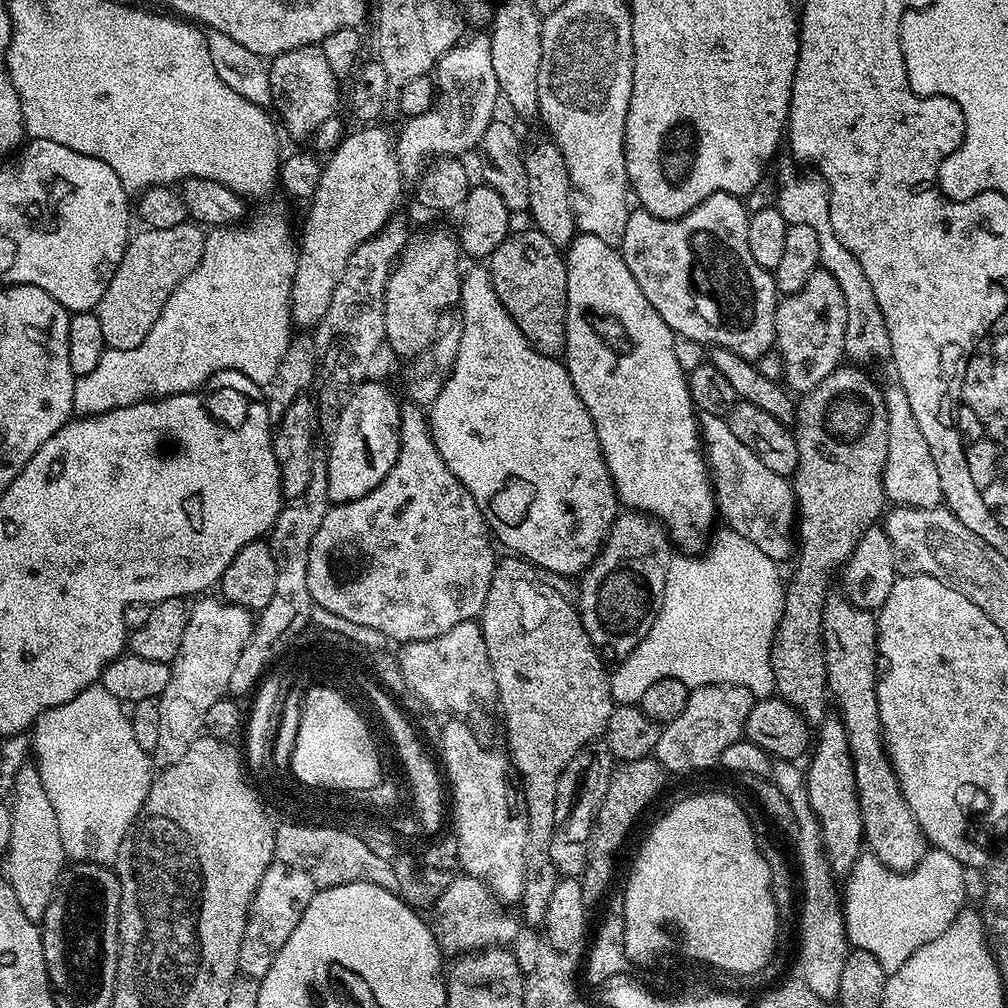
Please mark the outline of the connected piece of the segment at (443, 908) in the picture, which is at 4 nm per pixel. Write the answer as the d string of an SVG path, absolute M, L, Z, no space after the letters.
M467 874L453 877L450 886L436 899L428 918L441 953L455 958L482 948L515 943L518 933L522 931L521 919L503 908L501 901L481 880Z

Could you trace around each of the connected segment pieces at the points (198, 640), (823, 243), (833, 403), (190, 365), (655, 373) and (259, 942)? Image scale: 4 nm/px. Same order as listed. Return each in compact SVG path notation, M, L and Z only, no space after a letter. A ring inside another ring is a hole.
M208 598L197 599L191 605L182 646L170 665L170 682L166 682L166 690L158 698L160 729L154 760L161 769L178 762L205 731L206 714L227 693L234 664L252 634L254 616L247 608L230 604L223 598L204 599Z
M811 175L792 176L785 184L781 183L776 190L775 208L782 214L782 218L786 218L788 225L810 226L813 228L814 234L818 234L819 267L834 274L834 278L838 278L842 298L846 298L845 357L852 362L864 362L860 360L887 361L892 355L890 330L886 330L886 318L882 318L878 298L874 298L874 286L870 286L870 278L866 278L858 258L854 258L854 254L850 254L850 250L846 250L846 246L842 246L842 242L838 242L838 234L830 222L828 185L819 175Z
M841 366L835 368L826 378L822 378L822 382L818 382L818 386L814 386L814 390L803 393L799 397L796 404L796 419L794 421L794 435L796 445L798 446L798 466L790 477L792 491L796 493L796 506L798 509L798 556L800 552L800 561L796 564L796 577L791 581L787 581L784 589L784 613L776 627L774 634L774 642L770 650L770 666L774 670L774 682L776 683L775 691L781 700L785 700L804 715L804 719L809 725L818 726L825 718L826 711L830 706L830 693L828 690L828 671L826 670L826 654L824 653L824 605L829 599L828 582L832 578L832 574L837 570L843 569L848 559L852 557L852 552L858 546L858 542L866 534L866 530L870 530L885 515L886 497L884 495L884 467L886 466L886 450L888 449L888 411L886 410L886 402L884 401L884 393L881 385L876 385L860 366Z
M260 216L249 228L240 227L244 226L228 226L223 229L224 244L205 243L202 270L192 272L186 278L182 278L182 282L178 282L178 286L174 286L170 298L166 298L166 306L162 306L162 314L158 314L158 322L154 322L154 326L150 326L150 334L146 334L146 338L141 344L134 346L134 350L105 347L102 358L98 358L98 366L94 366L94 370L90 370L90 374L77 376L74 386L74 406L72 407L73 413L77 417L101 416L104 412L111 412L113 408L125 408L131 404L151 402L165 396L177 396L180 392L195 392L203 389L215 372L238 370L242 374L246 374L246 378L250 378L250 382L259 385L270 382L270 378L278 373L278 366L281 365L288 343L294 336L290 290L294 282L298 248L294 243L294 236L288 233L287 224L276 216Z
M577 235L566 249L566 263L568 309L562 363L568 369L570 382L574 382L574 390L578 390L578 398L582 398L594 422L619 503L625 509L659 520L669 540L681 553L703 553L708 527L717 523L718 509L708 461L701 451L698 412L690 398L686 368L676 357L678 337L666 322L662 322L658 310L650 306L638 282L634 282L634 274L630 274L626 262L613 245L602 242L602 238Z
M279 862L268 865L268 869L262 874L262 880L258 882L258 890L252 896L252 905L248 908L248 921L238 958L238 972L241 977L257 982L263 980L270 966L274 966L274 958L278 958L278 950L282 950L282 946L286 946L286 938L294 934L294 926L298 926L302 914L306 914L306 906L310 906L317 891L316 883L310 878L310 874L306 874L301 868L291 868Z

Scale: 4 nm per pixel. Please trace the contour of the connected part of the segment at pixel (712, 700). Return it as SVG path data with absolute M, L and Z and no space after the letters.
M707 684L689 691L686 710L670 723L663 725L658 738L655 759L669 773L700 772L703 768L719 765L722 750L744 736L746 718L754 697L750 690L733 684Z

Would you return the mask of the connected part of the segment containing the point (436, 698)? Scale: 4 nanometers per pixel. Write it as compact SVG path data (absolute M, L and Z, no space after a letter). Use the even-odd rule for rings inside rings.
M467 620L466 622L462 622L461 624L459 624L458 626L454 626L453 628L451 628L450 630L446 630L446 634L438 634L438 638L426 638L425 640L419 640L418 642L410 642L409 644L405 644L403 645L403 647L401 647L399 649L401 652L398 652L398 659L399 659L399 665L400 665L400 678L403 684L403 687L405 689L409 688L410 691L413 692L414 695L417 696L418 699L421 700L422 703L425 704L426 707L428 708L433 708L434 711L436 712L445 712L445 717L448 718L464 718L467 716L472 716L475 715L476 712L474 711L473 708L470 708L470 706L481 706L483 707L484 705L487 705L487 702L493 699L495 699L497 697L497 690L496 690L496 683L494 682L494 674L492 673L492 663L491 662L486 662L486 658L487 658L487 654L486 654L486 642L484 641L484 639L482 638L482 630L480 629L480 625L479 623L477 623L476 620ZM466 662L472 662L472 664L482 664L482 666L484 666L484 668L480 668L480 670L478 670L478 668L470 668L470 666L466 666ZM464 670L478 670L478 674L484 674L484 682L472 682L472 680L482 680L482 678L470 678L470 676L468 676L468 678L466 678L466 674L464 674Z

